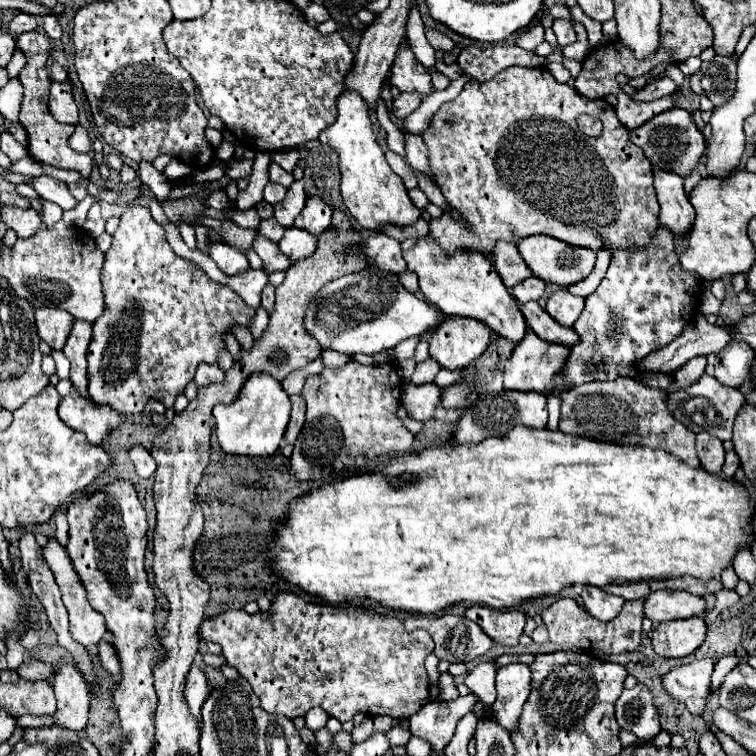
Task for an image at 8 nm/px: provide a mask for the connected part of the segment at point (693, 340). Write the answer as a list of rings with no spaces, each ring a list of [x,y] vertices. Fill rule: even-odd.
[[[697,316],[693,324],[689,324],[681,336],[677,336],[659,352],[651,352],[639,368],[657,370],[657,372],[673,372],[679,364],[685,364],[689,358],[707,356],[721,352],[733,340],[733,332],[729,326],[709,324],[705,316]]]

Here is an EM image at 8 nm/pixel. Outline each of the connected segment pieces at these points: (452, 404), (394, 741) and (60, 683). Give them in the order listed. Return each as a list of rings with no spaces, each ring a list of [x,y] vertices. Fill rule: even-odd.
[[[451,386],[451,388],[447,388],[447,392],[441,398],[441,406],[443,408],[457,408],[457,406],[465,404],[467,396],[469,396],[469,390],[465,386]]]
[[[393,726],[389,732],[387,732],[387,738],[391,742],[391,746],[399,746],[399,744],[407,744],[407,740],[411,738],[411,732],[409,730],[403,730],[399,726]]]
[[[71,664],[59,666],[55,674],[55,724],[59,728],[81,732],[87,726],[87,712],[89,712],[89,690],[83,676]]]

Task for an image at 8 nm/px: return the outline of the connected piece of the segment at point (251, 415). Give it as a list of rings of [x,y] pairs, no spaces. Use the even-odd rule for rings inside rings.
[[[251,376],[247,384],[243,386],[239,398],[233,404],[217,404],[213,408],[215,416],[215,434],[217,442],[221,446],[221,452],[231,456],[273,456],[279,450],[281,438],[285,434],[287,422],[291,414],[291,402],[289,396],[283,392],[281,384],[277,380],[271,380],[271,376]]]

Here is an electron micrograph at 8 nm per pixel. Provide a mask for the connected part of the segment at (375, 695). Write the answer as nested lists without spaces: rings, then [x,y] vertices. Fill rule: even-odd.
[[[279,592],[269,612],[247,614],[245,610],[231,608],[205,620],[199,632],[205,642],[221,644],[227,664],[249,680],[263,710],[271,714],[295,718],[305,716],[311,708],[319,706],[339,722],[347,722],[359,712],[407,720],[411,712],[419,712],[419,708],[429,702],[429,676],[423,660],[433,652],[431,636],[407,634],[401,620],[379,616],[365,608],[353,608],[349,604],[311,604],[297,594]]]

